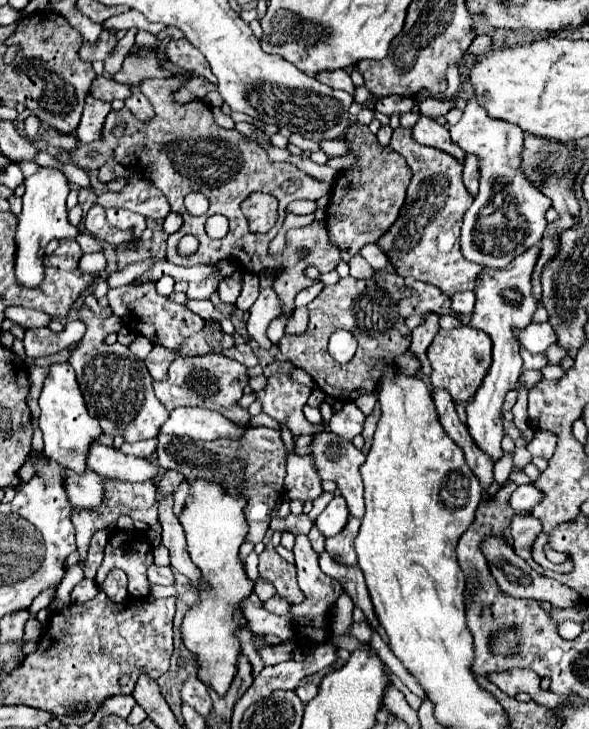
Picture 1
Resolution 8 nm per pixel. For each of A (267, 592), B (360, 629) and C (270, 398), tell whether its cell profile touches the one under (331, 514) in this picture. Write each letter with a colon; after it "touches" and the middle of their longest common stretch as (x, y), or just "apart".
A: apart
B: apart
C: apart

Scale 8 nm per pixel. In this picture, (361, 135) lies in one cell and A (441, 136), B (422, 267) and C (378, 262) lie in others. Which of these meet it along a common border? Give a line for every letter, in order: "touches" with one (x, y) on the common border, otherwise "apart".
A: apart
B: touches (406, 189)
C: touches (366, 245)

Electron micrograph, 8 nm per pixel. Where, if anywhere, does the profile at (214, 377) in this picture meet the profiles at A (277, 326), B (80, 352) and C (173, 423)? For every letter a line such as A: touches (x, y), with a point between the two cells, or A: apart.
A: apart
B: touches (157, 396)
C: touches (213, 410)

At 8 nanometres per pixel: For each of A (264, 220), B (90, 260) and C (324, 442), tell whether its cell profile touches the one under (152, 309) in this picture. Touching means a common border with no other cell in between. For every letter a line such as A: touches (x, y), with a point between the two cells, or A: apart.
A: apart
B: apart
C: apart

